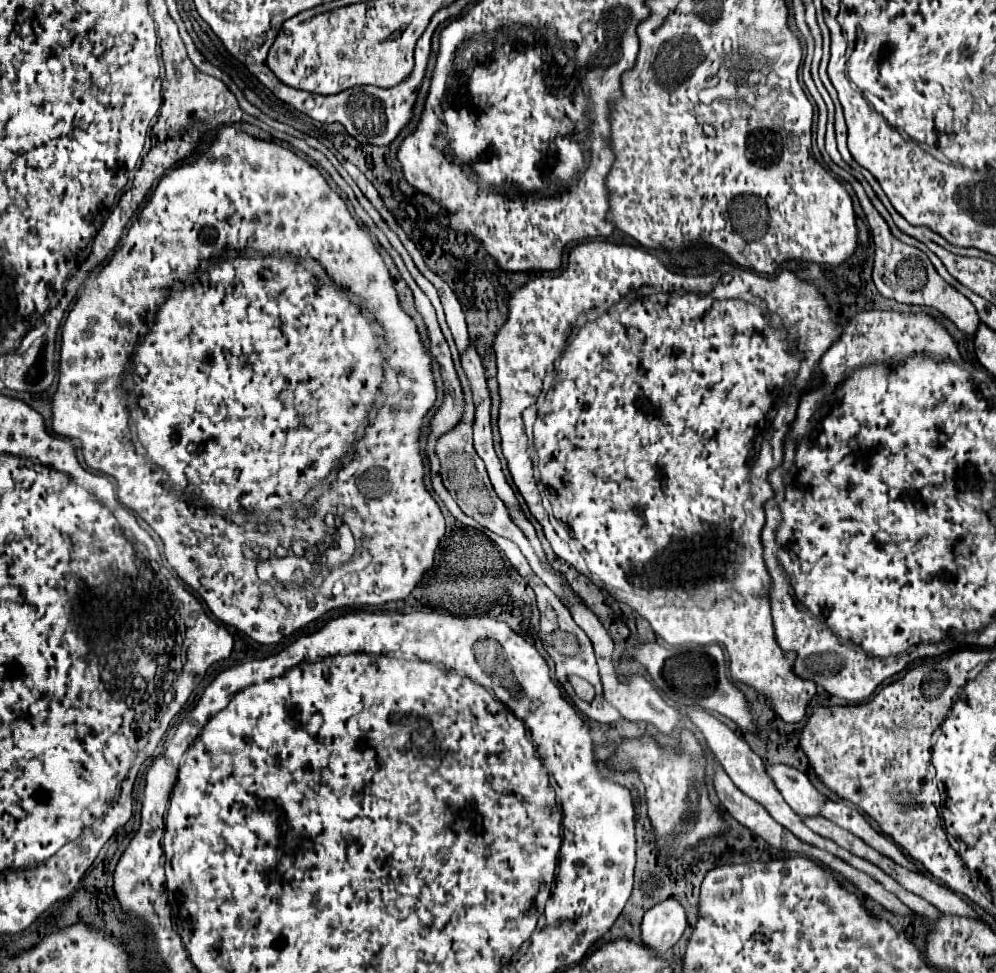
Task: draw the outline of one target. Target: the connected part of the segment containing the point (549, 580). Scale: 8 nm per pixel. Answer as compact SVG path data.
M463 386L463 392L465 392L465 398L467 398L467 410L465 410L465 414L463 414L463 422L459 422L459 426L457 426L451 434L443 436L443 438L437 442L437 454L439 454L439 460L441 460L443 484L447 486L447 490L449 490L451 496L453 496L453 500L459 504L459 508L461 508L467 516L471 516L471 518L473 518L475 522L479 522L483 528L487 528L487 530L491 530L491 532L495 532L495 534L499 534L499 536L503 536L503 538L515 542L515 544L519 546L519 550L523 552L523 556L527 558L531 570L545 582L545 586L547 586L565 606L569 606L569 596L571 596L573 592L571 592L571 586L569 586L569 582L565 580L565 576L563 576L559 570L551 568L547 562L541 562L541 558L539 558L537 552L533 550L533 546L531 546L531 542L527 540L527 536L523 534L523 530L521 530L521 528L513 522L513 518L509 516L507 506L503 504L503 500L495 494L495 490L493 490L493 486L491 486L491 482L489 482L489 478L487 478L485 466L483 466L483 472L479 472L477 466L475 466L475 448L473 448L475 404L473 404L471 392L469 392L465 386Z

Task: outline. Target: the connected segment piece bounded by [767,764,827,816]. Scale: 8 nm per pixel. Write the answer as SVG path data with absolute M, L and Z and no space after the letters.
M769 764L767 774L775 782L775 788L781 792L785 802L803 816L817 816L819 806L827 800L811 782L809 778L787 764Z

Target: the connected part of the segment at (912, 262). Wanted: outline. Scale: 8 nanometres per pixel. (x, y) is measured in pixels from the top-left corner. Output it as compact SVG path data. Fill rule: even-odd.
M859 198L861 208L867 216L867 222L871 226L871 234L873 234L873 242L875 242L875 264L873 264L873 282L879 290L881 296L885 298L893 298L899 304L915 304L915 306L929 306L939 310L947 320L951 320L963 334L967 336L975 336L977 328L979 328L979 316L975 306L963 296L959 294L953 286L949 286L933 268L933 264L929 262L929 258L913 248L903 244L901 240L897 240L887 222L881 218L881 214L873 208L873 204L869 202L869 198Z

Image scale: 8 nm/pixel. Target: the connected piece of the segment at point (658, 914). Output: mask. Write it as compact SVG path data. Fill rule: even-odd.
M667 898L645 912L641 922L643 942L663 954L677 944L685 932L685 926L685 908L675 898Z

